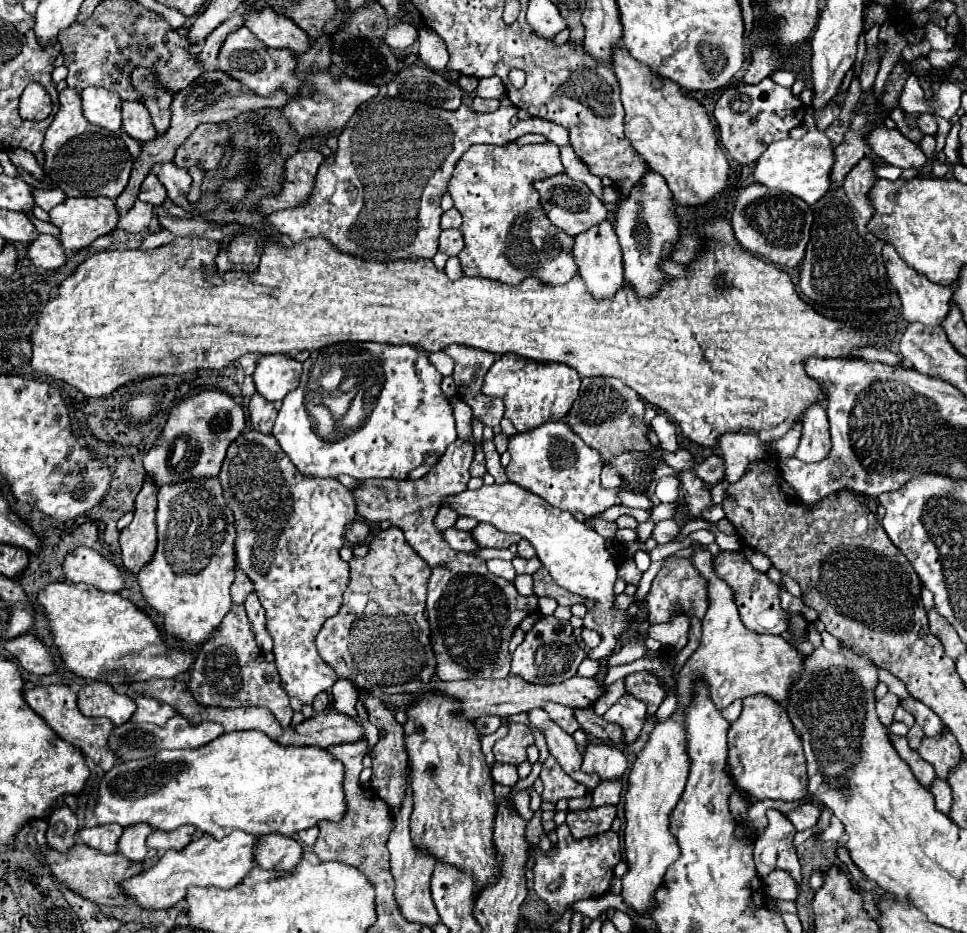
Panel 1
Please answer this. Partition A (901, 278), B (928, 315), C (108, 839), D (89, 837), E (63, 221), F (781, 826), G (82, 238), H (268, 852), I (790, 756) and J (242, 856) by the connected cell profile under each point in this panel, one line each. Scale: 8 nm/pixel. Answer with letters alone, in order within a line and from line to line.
A B
C D
E G
F
H
I
J

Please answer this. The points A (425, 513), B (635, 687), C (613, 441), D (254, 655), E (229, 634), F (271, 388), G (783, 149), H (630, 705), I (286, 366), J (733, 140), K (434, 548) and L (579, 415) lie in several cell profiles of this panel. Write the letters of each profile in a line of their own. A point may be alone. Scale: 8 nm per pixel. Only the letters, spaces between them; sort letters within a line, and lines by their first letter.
A K
B
C L
D E
F I
G
H
J

